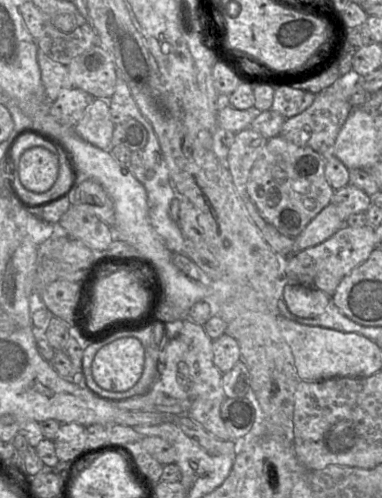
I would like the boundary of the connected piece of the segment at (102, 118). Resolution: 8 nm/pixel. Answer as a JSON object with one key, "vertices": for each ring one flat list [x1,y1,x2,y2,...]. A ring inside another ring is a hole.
{"vertices":[[95,98,82,118,73,126,74,132,90,144,105,150,111,149,115,124,110,119,110,100]]}

